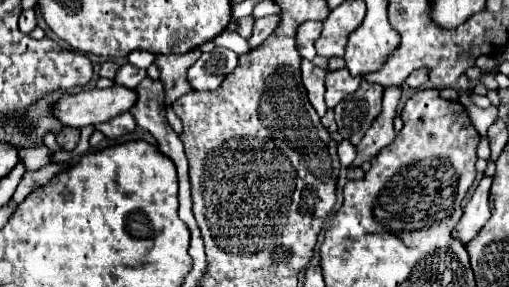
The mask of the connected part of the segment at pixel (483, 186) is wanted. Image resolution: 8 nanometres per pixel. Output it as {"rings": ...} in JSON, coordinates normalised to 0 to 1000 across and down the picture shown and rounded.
{"rings":[[[947,620],[919,718],[912,725],[912,753],[904,760],[900,787],[888,801],[888,822],[904,836],[912,857],[935,829],[935,815],[947,801],[947,787],[963,760],[963,704],[959,704],[963,641],[967,641],[967,620]]]}

